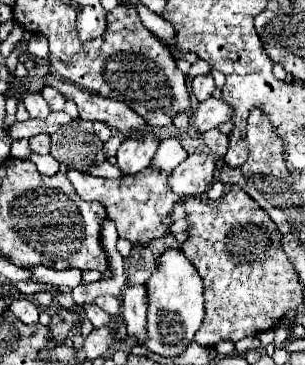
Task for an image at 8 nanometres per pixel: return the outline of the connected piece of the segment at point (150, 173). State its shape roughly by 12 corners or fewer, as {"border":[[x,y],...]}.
{"border":[[151,167],[123,179],[73,169],[85,201],[101,201],[119,237],[163,237],[173,203],[167,173]]}

